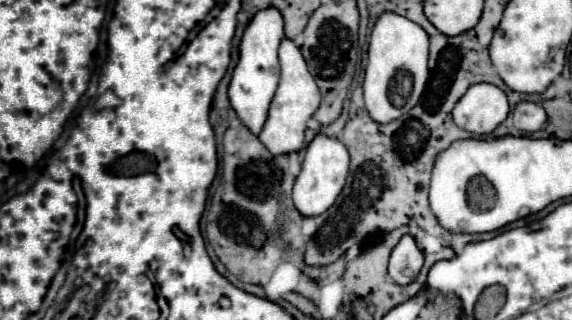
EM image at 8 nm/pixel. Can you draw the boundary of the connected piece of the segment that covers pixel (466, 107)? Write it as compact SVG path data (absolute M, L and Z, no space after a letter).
M475 84L453 108L453 120L471 134L491 134L509 114L503 90L493 84Z

